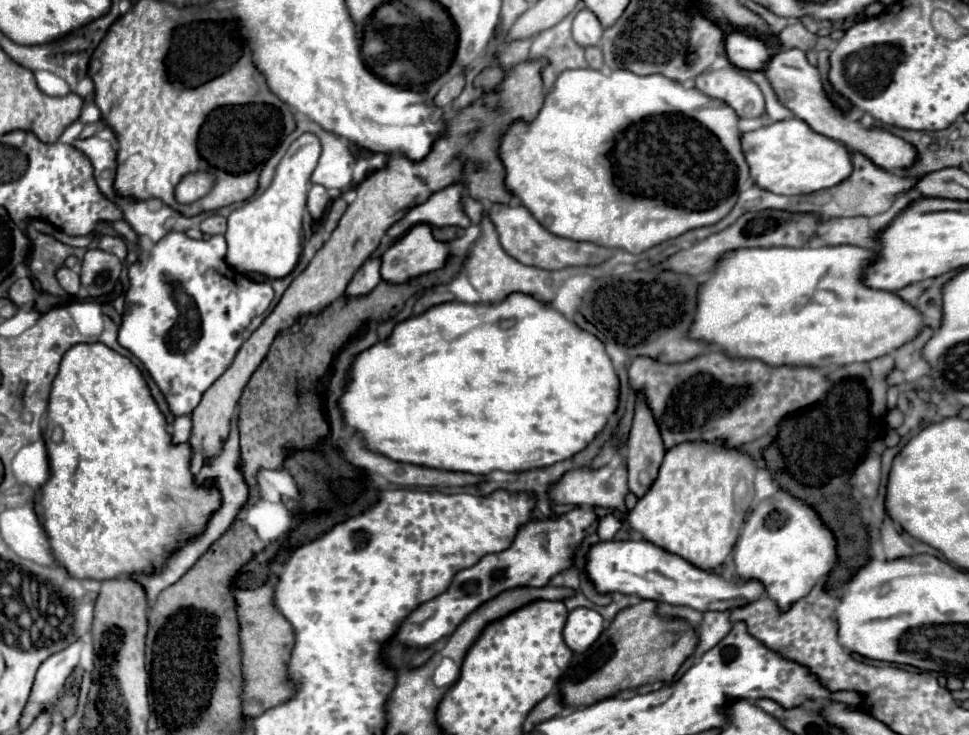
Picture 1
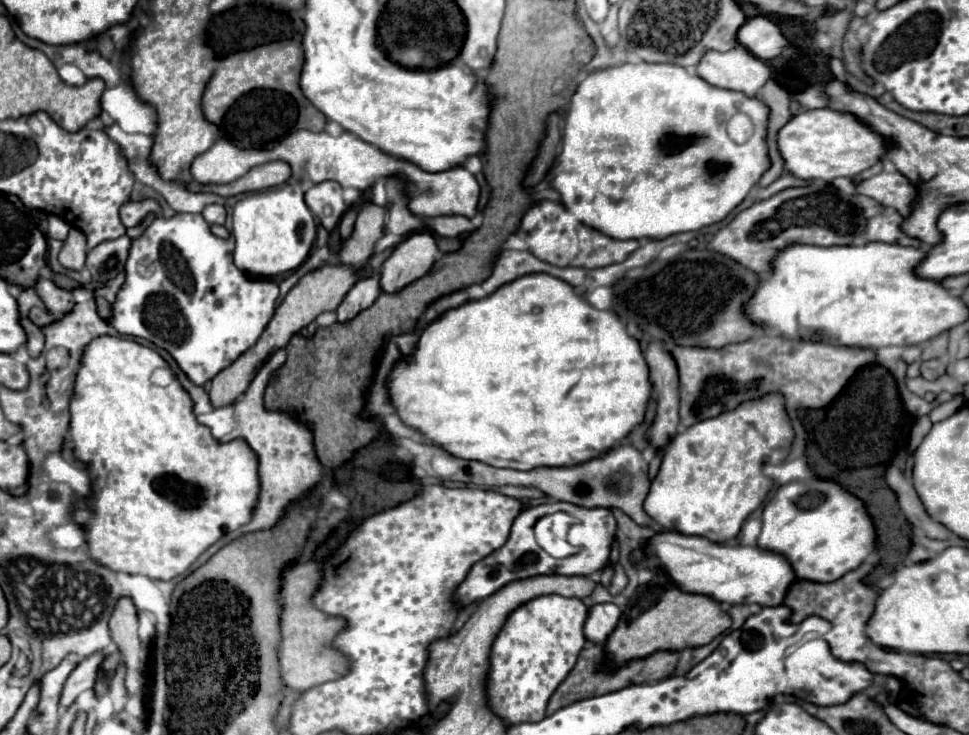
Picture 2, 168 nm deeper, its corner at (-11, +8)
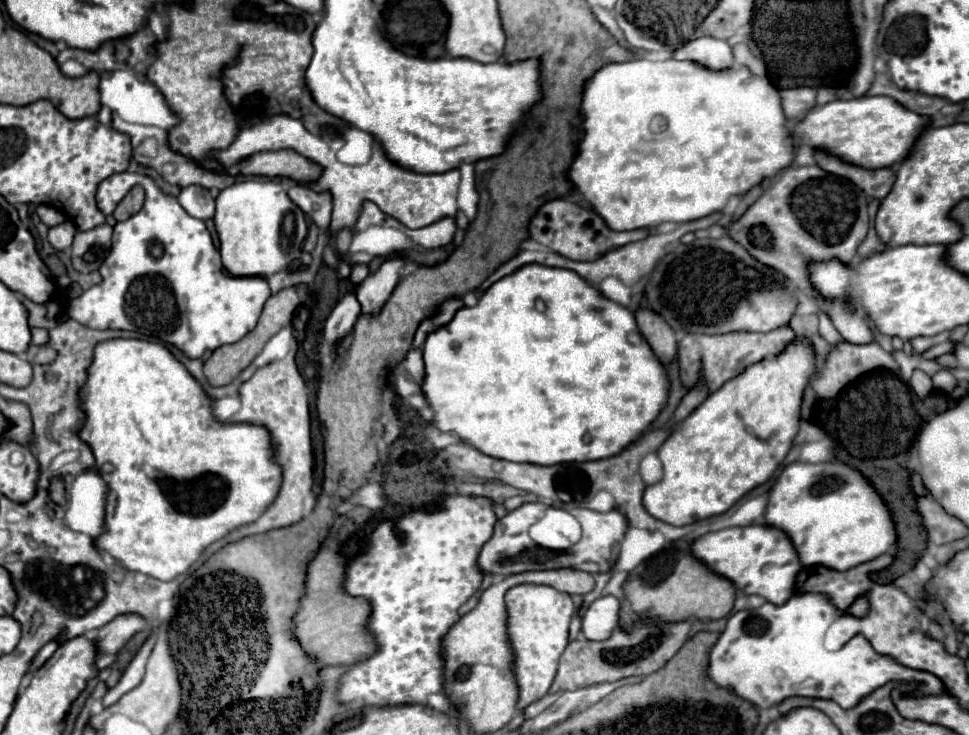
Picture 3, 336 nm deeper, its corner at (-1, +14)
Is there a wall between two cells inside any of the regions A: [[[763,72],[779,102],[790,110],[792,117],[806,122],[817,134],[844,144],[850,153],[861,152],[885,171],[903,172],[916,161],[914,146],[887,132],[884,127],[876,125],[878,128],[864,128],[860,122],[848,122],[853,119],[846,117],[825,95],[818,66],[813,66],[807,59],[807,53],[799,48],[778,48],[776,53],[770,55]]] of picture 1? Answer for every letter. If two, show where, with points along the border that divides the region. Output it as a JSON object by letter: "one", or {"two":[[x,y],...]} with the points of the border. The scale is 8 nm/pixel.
{"A":"one"}

